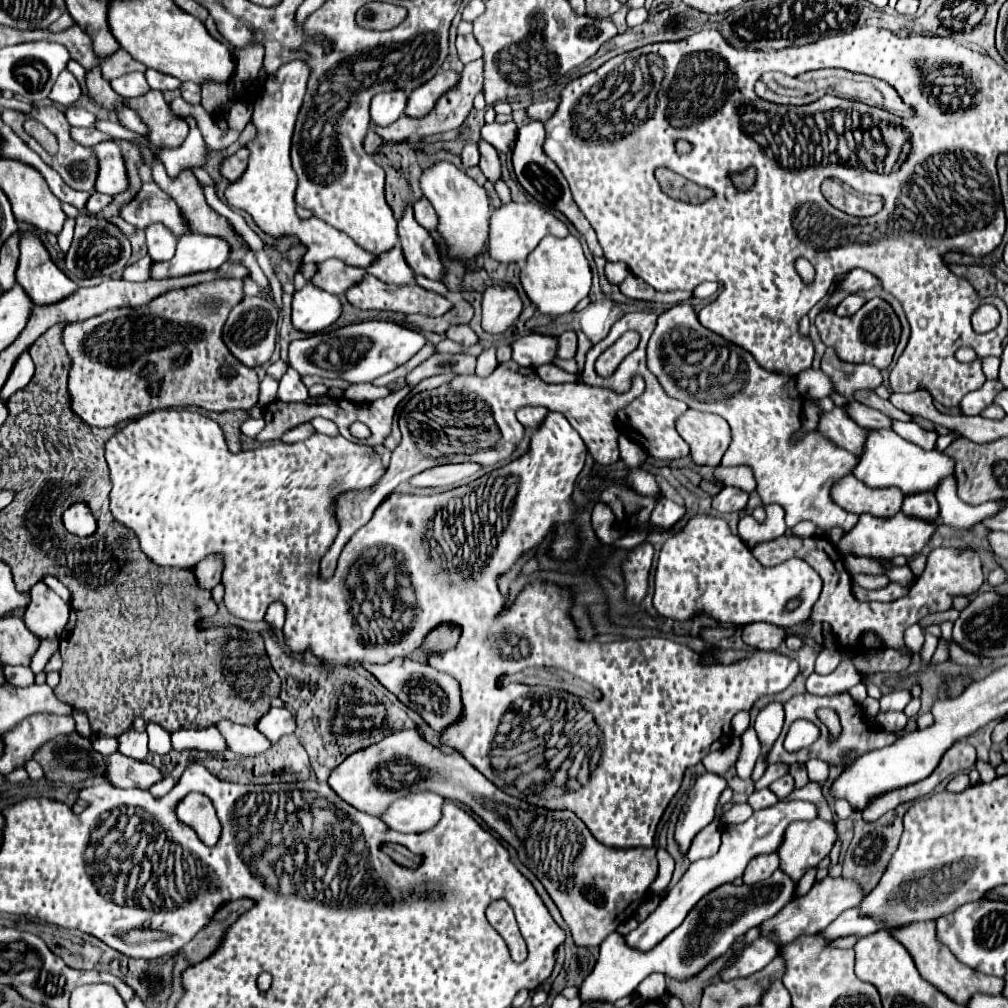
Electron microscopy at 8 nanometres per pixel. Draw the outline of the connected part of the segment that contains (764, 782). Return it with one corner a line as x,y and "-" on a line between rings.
772,763
772,765
768,765
766,767
766,771
764,771
764,775
760,777
760,781
756,781
756,789
764,789
764,787
768,787
770,783
774,783
776,779
780,779
780,777
784,777
788,773
788,765
784,765
784,763

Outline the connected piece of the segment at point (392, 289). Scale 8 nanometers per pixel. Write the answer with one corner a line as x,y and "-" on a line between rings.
366,275
360,283
352,285
346,291
346,299
350,305
358,307
358,309
378,309
378,311
398,311
398,313
420,313
420,315
428,315
428,317
438,317
444,315
452,309
452,303
442,297
436,295
432,291
426,291
418,285
404,285
404,287
396,287
396,285
384,285
382,281
378,281
372,275

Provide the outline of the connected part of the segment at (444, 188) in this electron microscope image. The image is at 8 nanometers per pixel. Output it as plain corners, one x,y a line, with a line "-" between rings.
436,161
420,175
420,189
422,195
432,203
438,215
438,231
446,239
448,253
462,259
462,257
474,257
484,249
484,243
488,239
488,219
490,219
490,207
488,207
488,195
484,187
476,185
462,169
458,169
454,163
448,161

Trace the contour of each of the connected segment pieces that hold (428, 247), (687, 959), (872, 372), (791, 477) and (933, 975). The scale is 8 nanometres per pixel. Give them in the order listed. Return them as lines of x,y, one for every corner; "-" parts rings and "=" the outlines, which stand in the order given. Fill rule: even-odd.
408,207
404,217
398,221
398,235
406,263
412,267
412,271
426,279
442,281
446,275
446,267
440,249
434,245
432,235
416,223
412,207
=
776,869
772,877
748,887
748,885
722,885
720,889
714,889
704,897
704,901
698,901
692,913
684,919
680,927
676,927
672,933
668,933
654,949
640,951
626,943
626,939
620,933
610,933
602,945
598,961
592,969
592,973
582,981
578,987
578,995
582,1005
590,1003
614,1003
616,999
630,995
636,991
640,981
648,977
650,973
668,973
676,979
688,979
696,975
700,969
704,969
712,959
724,955
728,947
732,947
734,939
740,935
746,935
748,929
758,927
768,917
774,917
780,909
784,909
796,893
796,883
792,877
788,877
782,869
=
826,349
822,357
822,371
830,377
836,393
846,399
852,399
854,393
860,389
876,389
882,383
880,369
876,369
874,365
840,361
836,353
832,353
832,349
=
680,303
658,317
656,329
648,341
648,369
658,377
670,397
684,401
690,409
710,411
728,421
732,441
722,463
750,465
762,503
782,505
788,527
808,519
824,533
834,527
850,531
856,525
858,515
836,505
830,489
846,477
846,473
856,469
856,455
824,441
816,431
810,431
798,443
790,443
790,435
800,429
802,411
802,397
796,391
796,379
762,369
746,349
704,329
696,311
692,311
690,303
-
696,349
702,349
702,363
688,367
686,357
-
696,369
702,371
702,379
698,379
698,375
690,379
690,371
694,373
=
926,921
926,923
916,923
916,925
906,925
904,929
892,929
890,931
912,955
916,969
920,971
922,979
926,979
928,983
932,983
936,989
940,989
944,995
948,995
954,1003
966,1007
968,1001
972,999
974,993
988,993
988,995
1002,995
1004,991
1004,979
1000,977
988,977
984,973
978,973
972,967
960,965
960,961
956,961
956,957
952,957
952,953
948,949
944,949
944,945
940,945
936,941
936,927
934,921

